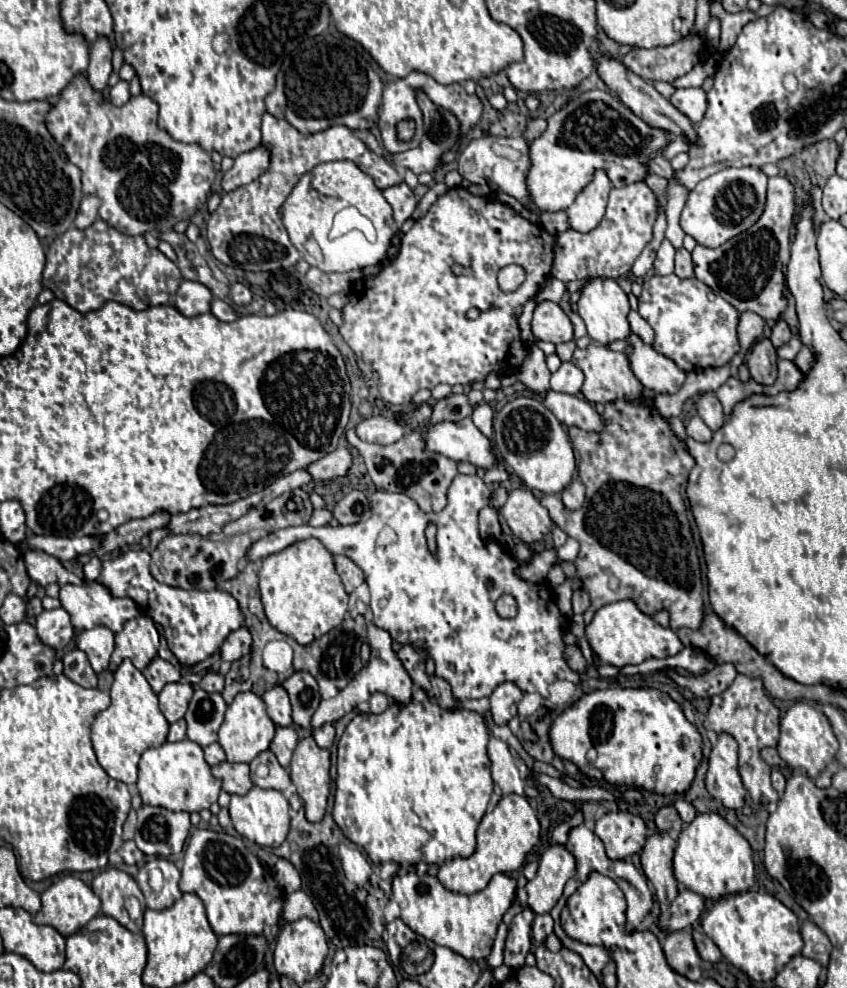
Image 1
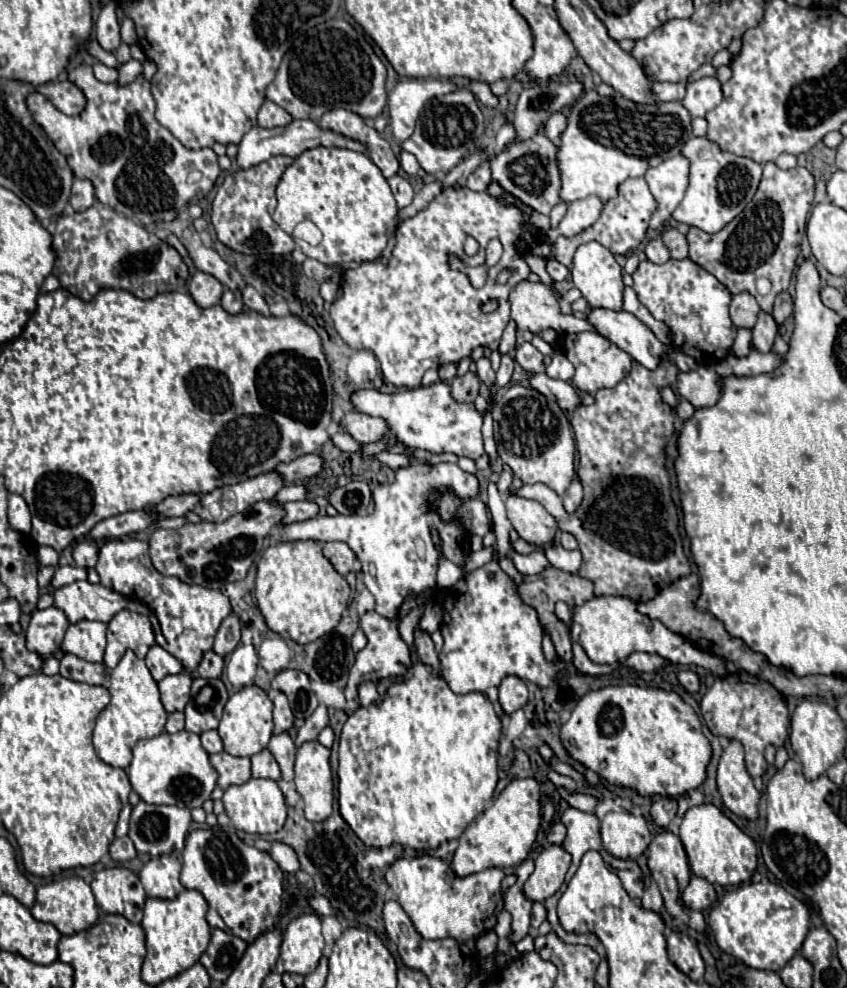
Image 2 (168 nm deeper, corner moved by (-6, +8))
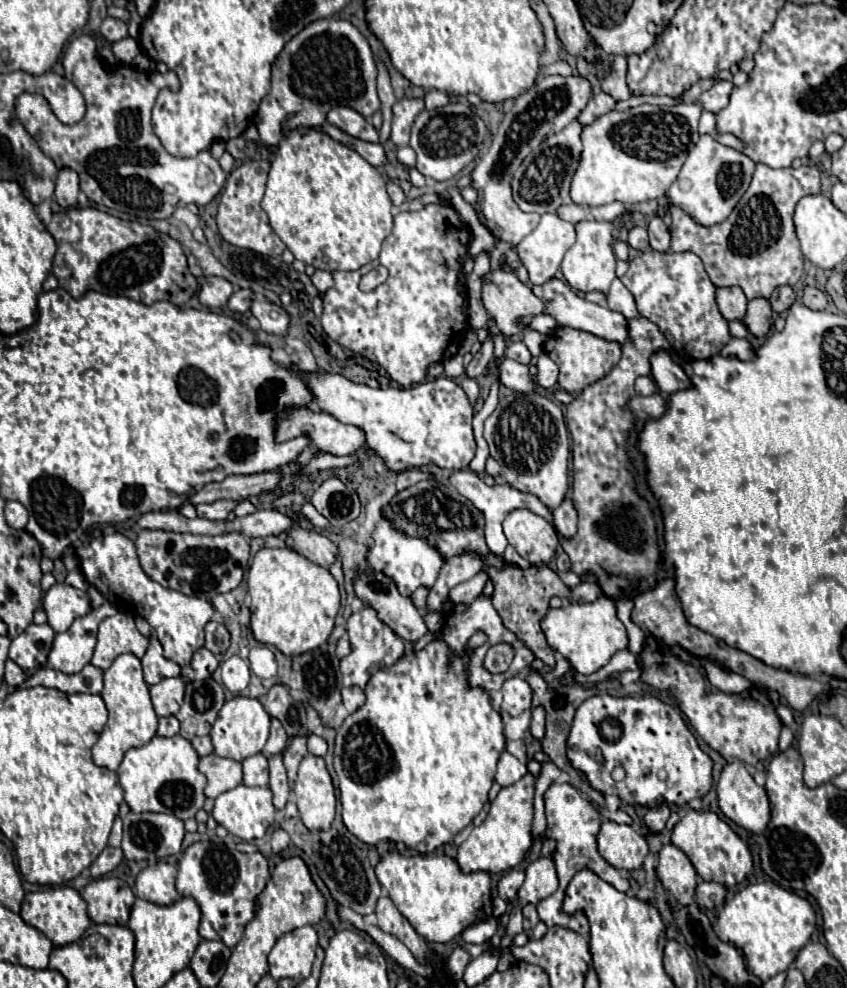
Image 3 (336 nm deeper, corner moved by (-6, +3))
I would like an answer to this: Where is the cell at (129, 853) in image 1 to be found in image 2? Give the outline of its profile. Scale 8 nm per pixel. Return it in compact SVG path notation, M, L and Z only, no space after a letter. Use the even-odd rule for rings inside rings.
M123 836L123 838L115 838L109 846L109 856L115 860L115 862L125 862L125 860L131 860L137 856L137 850L131 842L129 836Z

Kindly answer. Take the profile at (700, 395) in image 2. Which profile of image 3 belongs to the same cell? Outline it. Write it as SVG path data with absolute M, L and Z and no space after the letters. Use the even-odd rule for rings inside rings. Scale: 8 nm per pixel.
M659 351L651 357L651 369L659 391L665 395L673 395L691 387L691 379L687 377L687 373L677 363L673 363L669 353L665 351Z

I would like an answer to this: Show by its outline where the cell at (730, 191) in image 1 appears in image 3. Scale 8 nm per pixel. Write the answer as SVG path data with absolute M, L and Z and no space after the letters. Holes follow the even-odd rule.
M701 135L693 151L689 153L681 173L669 187L667 199L671 205L679 207L691 219L695 219L699 225L713 227L717 223L723 223L735 209L743 193L749 189L753 171L755 163L747 155L721 145L711 135Z

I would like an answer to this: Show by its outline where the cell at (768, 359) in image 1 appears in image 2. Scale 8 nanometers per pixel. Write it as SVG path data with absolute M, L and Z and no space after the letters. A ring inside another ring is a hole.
M759 312L757 324L753 326L751 332L753 332L753 346L755 346L755 350L769 352L775 336L777 336L777 324L775 324L771 314Z

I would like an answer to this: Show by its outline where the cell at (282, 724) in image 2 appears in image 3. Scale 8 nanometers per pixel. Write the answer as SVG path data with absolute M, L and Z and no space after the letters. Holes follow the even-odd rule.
M273 719L271 721L271 735L269 735L267 745L263 747L263 755L271 757L271 755L277 755L277 753L283 753L283 749L287 747L287 739L289 737L287 737L281 721L279 719Z

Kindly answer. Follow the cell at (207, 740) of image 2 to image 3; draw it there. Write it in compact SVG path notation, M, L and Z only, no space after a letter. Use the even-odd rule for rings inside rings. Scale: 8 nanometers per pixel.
M195 737L191 743L193 743L195 751L197 751L201 757L205 757L205 755L211 755L211 753L213 753L213 743L211 743L211 739L209 739L209 737Z

